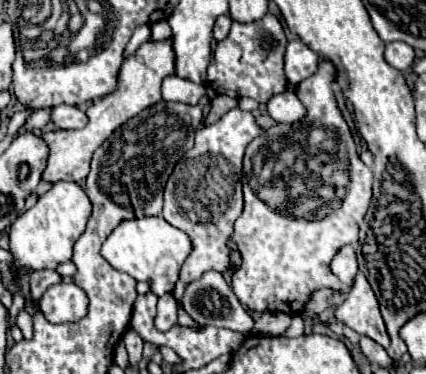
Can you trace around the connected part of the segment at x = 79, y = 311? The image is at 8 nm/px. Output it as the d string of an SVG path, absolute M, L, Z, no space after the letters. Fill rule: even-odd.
M70 283L50 285L38 305L50 323L76 323L88 315L86 293Z

